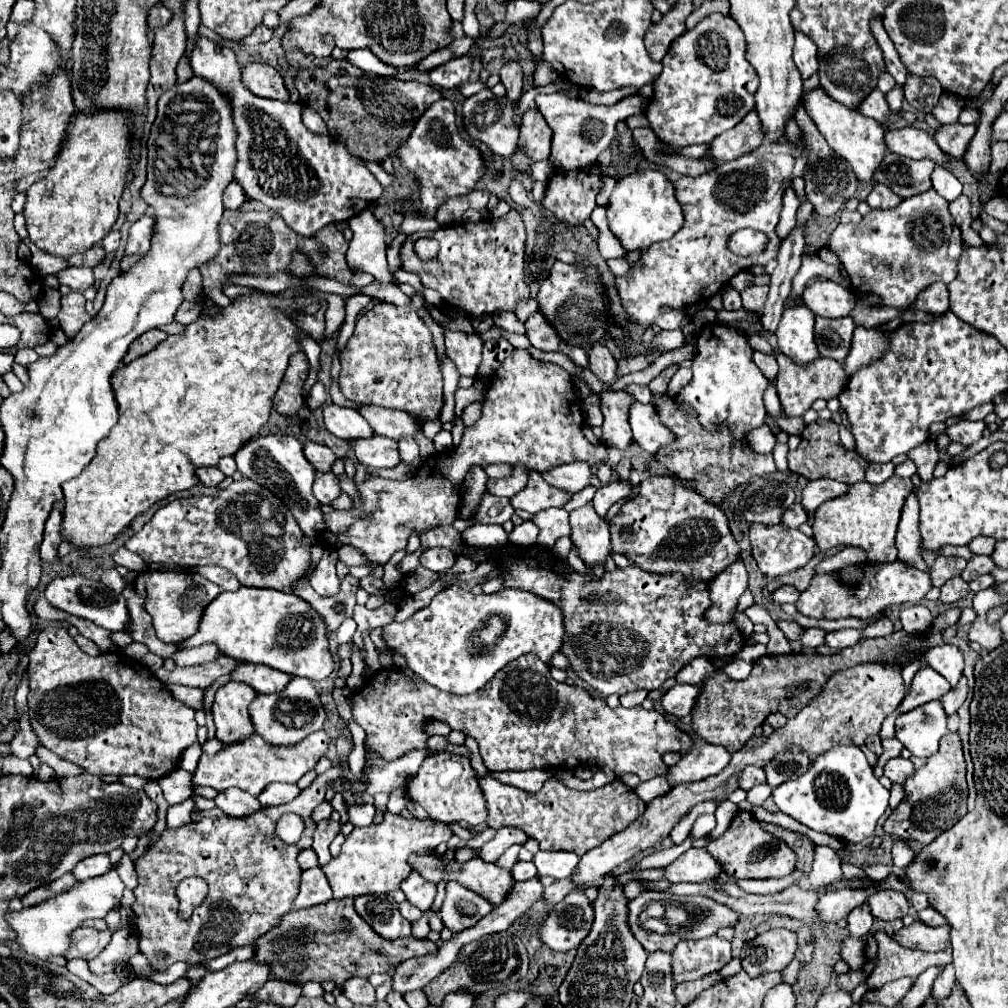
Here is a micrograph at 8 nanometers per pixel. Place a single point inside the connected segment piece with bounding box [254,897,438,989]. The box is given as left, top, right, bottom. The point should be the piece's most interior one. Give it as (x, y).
(328, 942)

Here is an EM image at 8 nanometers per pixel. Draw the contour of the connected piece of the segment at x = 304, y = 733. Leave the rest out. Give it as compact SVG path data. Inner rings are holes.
M294 677L288 687L280 693L274 695L258 695L250 707L250 721L254 725L254 731L268 741L274 747L282 747L282 745L296 745L300 743L304 737L308 737L314 731L322 729L322 723L326 719L326 711L324 705L312 685L312 681L302 679L302 677Z

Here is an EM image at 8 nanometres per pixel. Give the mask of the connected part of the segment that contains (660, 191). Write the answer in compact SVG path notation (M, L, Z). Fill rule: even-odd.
M658 169L636 171L616 181L608 205L608 225L610 231L618 237L618 241L624 245L624 249L642 251L656 241L670 239L674 233L682 229L682 223L684 215L680 203L676 201L674 185L662 171Z

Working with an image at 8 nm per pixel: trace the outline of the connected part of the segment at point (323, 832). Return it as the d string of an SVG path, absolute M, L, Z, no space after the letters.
M327 819L317 824L314 831L314 845L312 845L312 849L316 851L320 865L326 865L332 859L332 855L328 851L328 845L332 843L332 839L336 837L338 831L340 831L340 823L337 821Z

